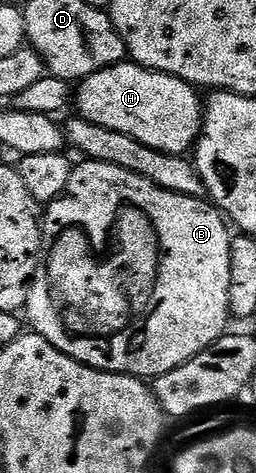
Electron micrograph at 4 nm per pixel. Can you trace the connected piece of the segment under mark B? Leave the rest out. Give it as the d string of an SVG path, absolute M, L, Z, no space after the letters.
M89 159L81 163L75 164L72 179L68 179L66 192L44 209L42 256L34 273L34 279L30 283L30 294L24 310L29 328L44 339L48 339L52 347L56 347L64 355L68 355L73 361L79 361L89 369L98 369L102 373L125 373L128 377L139 379L155 379L192 360L227 332L226 320L231 320L232 317L230 312L232 233L228 228L227 218L209 200L173 193L124 167Z

